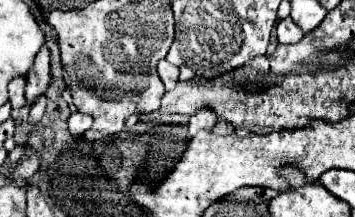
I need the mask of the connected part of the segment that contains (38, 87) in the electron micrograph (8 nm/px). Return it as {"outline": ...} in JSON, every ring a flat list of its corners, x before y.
{"outline":[[43,46,39,50,39,54,35,56,33,66,25,74,25,80,27,80,27,86,25,86,27,102,33,102,37,96,45,94,45,90,49,88,51,74,49,74,49,50,47,50,47,46]]}

